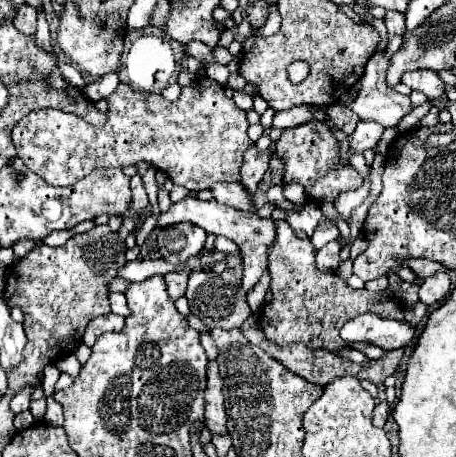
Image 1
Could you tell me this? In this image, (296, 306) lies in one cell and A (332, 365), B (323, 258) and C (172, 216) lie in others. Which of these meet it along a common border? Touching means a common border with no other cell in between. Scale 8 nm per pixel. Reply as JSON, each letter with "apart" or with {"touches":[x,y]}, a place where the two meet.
{"A":{"touches":[291,344]},"B":{"touches":[317,266]},"C":{"touches":[270,244]}}

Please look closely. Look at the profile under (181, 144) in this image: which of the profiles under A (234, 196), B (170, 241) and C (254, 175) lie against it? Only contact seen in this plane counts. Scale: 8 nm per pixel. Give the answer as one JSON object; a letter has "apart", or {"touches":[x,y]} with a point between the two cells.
{"A":{"touches":[224,181]},"B":"apart","C":{"touches":[242,161]}}

